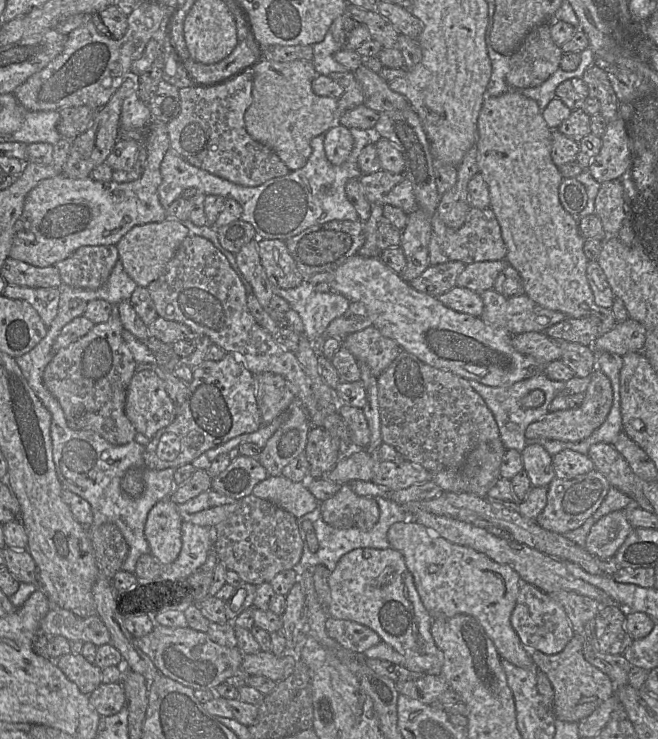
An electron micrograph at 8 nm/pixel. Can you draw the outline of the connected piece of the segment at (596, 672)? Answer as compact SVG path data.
M574 635L557 654L547 655L538 650L529 651L537 668L546 675L553 687L556 719L578 723L615 693L610 678L584 658L579 635Z

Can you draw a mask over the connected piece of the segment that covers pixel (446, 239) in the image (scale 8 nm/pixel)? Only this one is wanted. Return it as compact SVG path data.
M471 207L467 213L464 224L458 229L449 228L435 213L431 219L431 238L429 242L429 263L431 266L438 264L460 261L471 264L482 261L504 260L507 248L501 234L500 225L493 210L477 209Z

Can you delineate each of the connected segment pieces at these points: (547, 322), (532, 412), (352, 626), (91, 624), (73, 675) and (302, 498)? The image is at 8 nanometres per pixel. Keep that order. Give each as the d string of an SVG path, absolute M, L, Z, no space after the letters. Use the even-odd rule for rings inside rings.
M489 289L481 294L483 300L483 312L481 318L492 326L506 329L512 335L518 335L525 332L544 332L546 329L568 317L559 311L546 309L526 294L520 296L506 297L497 293L494 289Z
M540 374L525 380L518 381L511 386L490 387L483 385L474 380L469 380L471 387L478 393L486 403L487 407L492 412L497 426L500 431L500 436L504 447L515 449L518 452L526 447L525 431L527 427L545 415L550 413L549 406L552 400L562 393L565 382L553 381L547 378L546 375ZM533 390L541 390L545 395L545 402L538 408L528 409L522 406L522 399Z
M328 617L325 623L327 634L347 650L363 653L382 640L372 629L350 620Z
M52 607L41 620L39 631L47 636L64 636L69 641L91 642L97 647L111 643L111 635L99 615L81 616Z
M69 653L55 660L55 664L85 695L89 695L102 683L103 669L89 663L82 654Z
M269 475L255 485L252 494L272 502L295 518L313 511L320 503L310 492L306 482L293 482L282 475Z

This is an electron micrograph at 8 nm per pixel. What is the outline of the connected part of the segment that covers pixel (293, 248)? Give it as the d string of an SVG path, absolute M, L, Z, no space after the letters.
M330 221L311 226L285 240L287 249L305 279L321 272L333 272L349 258L357 255L365 242L365 223L359 221Z

